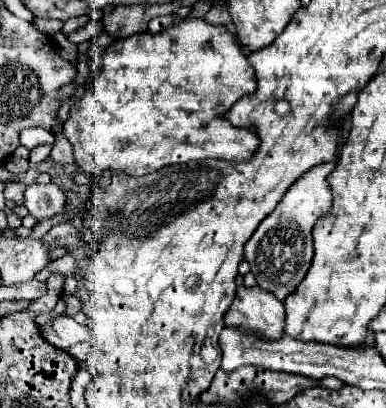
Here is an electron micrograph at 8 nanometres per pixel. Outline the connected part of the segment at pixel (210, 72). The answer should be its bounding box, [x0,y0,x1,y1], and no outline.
[64,17,258,175]

